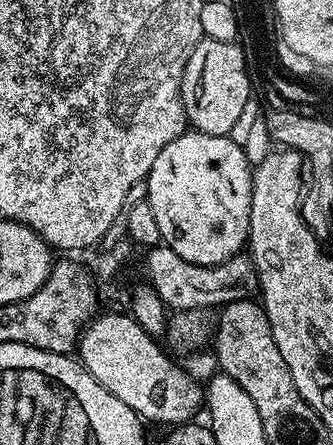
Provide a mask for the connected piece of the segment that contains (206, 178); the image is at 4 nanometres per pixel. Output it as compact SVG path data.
M195 129L185 130L162 153L150 169L146 180L146 198L158 221L163 246L174 249L178 257L186 257L194 265L213 267L241 254L248 242L250 197L252 196L253 164L248 162L243 146L226 135L207 135Z

